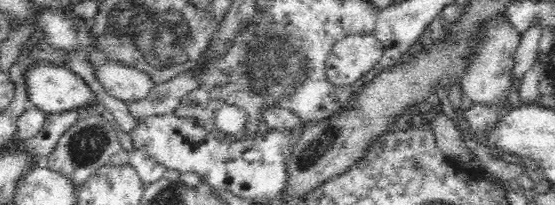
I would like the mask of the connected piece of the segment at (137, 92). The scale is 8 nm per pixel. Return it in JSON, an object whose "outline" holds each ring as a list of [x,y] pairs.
{"outline":[[[114,59],[99,65],[94,74],[108,94],[125,103],[144,99],[156,84],[150,79],[150,74]]]}

